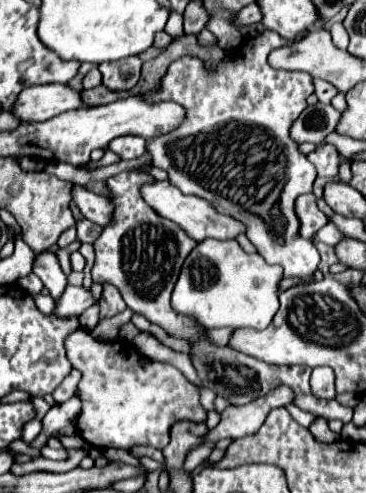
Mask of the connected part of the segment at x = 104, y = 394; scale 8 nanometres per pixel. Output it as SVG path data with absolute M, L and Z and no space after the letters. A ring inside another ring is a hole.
M77 329L65 341L71 365L83 373L77 391L81 397L81 413L77 429L85 441L97 449L137 445L165 449L169 445L169 429L177 419L205 421L205 409L199 403L199 391L181 371L169 363L153 361L137 353L129 341L95 341L87 331Z

